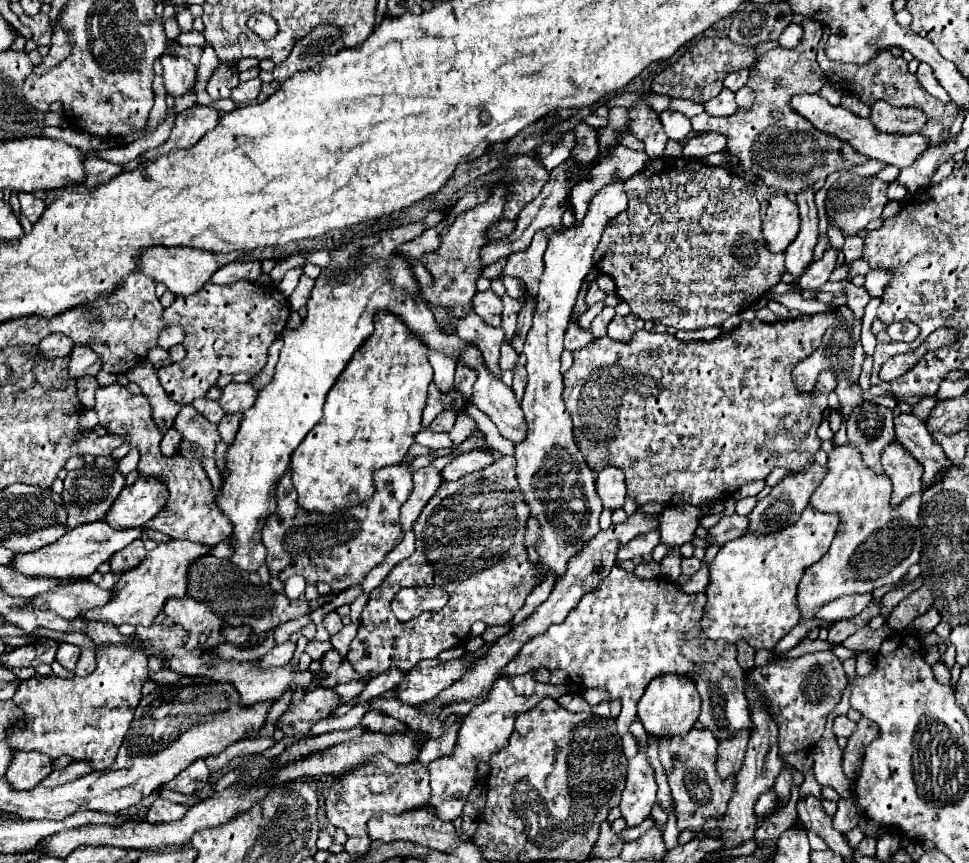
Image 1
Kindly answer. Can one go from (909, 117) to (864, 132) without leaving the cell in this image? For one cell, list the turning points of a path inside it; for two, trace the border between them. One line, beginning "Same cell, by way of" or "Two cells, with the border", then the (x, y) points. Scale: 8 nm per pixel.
Two cells, with the border (868, 118), (873, 123), (873, 126), (875, 127), (875, 130), (877, 132), (906, 135), (918, 133)

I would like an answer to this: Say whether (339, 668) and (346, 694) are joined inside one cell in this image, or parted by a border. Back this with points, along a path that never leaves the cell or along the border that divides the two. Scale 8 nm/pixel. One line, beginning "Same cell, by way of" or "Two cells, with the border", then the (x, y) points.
Two cells, with the border (334, 689), (334, 687), (338, 686), (339, 684), (346, 684), (350, 681), (361, 680)

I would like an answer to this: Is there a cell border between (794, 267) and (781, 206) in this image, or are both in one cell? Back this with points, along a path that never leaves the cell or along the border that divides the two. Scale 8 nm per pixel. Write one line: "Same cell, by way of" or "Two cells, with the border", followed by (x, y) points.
Two cells, with the border (785, 253), (785, 250), (793, 243), (793, 240), (795, 240), (800, 230), (800, 214), (796, 202)

